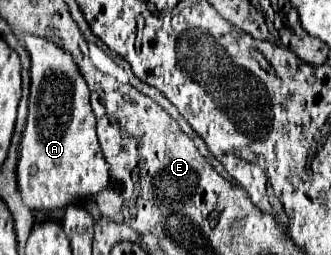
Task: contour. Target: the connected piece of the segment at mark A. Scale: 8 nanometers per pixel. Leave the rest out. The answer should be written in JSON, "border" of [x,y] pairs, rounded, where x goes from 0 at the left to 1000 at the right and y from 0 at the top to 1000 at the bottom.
{"border":[[[69,129],[76,192],[94,224],[94,388],[88,388],[88,459],[69,506],[63,576],[57,576],[57,639],[51,639],[51,718],[69,765],[69,796],[88,820],[178,820],[202,812],[208,796],[293,765],[329,710],[329,655],[311,624],[305,569],[287,514],[287,459],[269,412],[269,349],[221,216],[160,161],[136,145],[112,145],[94,129]]]}

